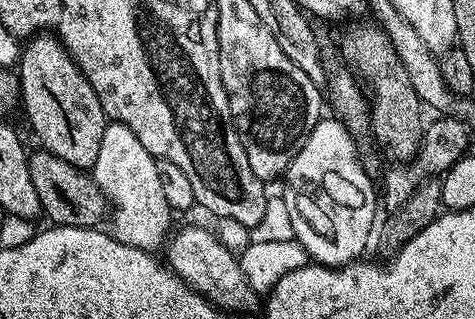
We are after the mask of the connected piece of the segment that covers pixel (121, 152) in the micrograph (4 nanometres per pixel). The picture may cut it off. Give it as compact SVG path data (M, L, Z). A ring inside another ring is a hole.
M111 121L104 128L104 136L100 140L100 152L96 155L96 164L92 167L94 182L104 192L109 209L112 211L112 218L114 214L114 227L112 227L114 237L119 238L124 244L132 244L136 248L151 252L163 249L172 230L172 225L170 226L172 211L164 192L161 191L161 172L158 171L158 165L159 163L148 152L148 148L144 148L144 144L136 140L136 132L132 132L132 128L128 128L122 122Z

